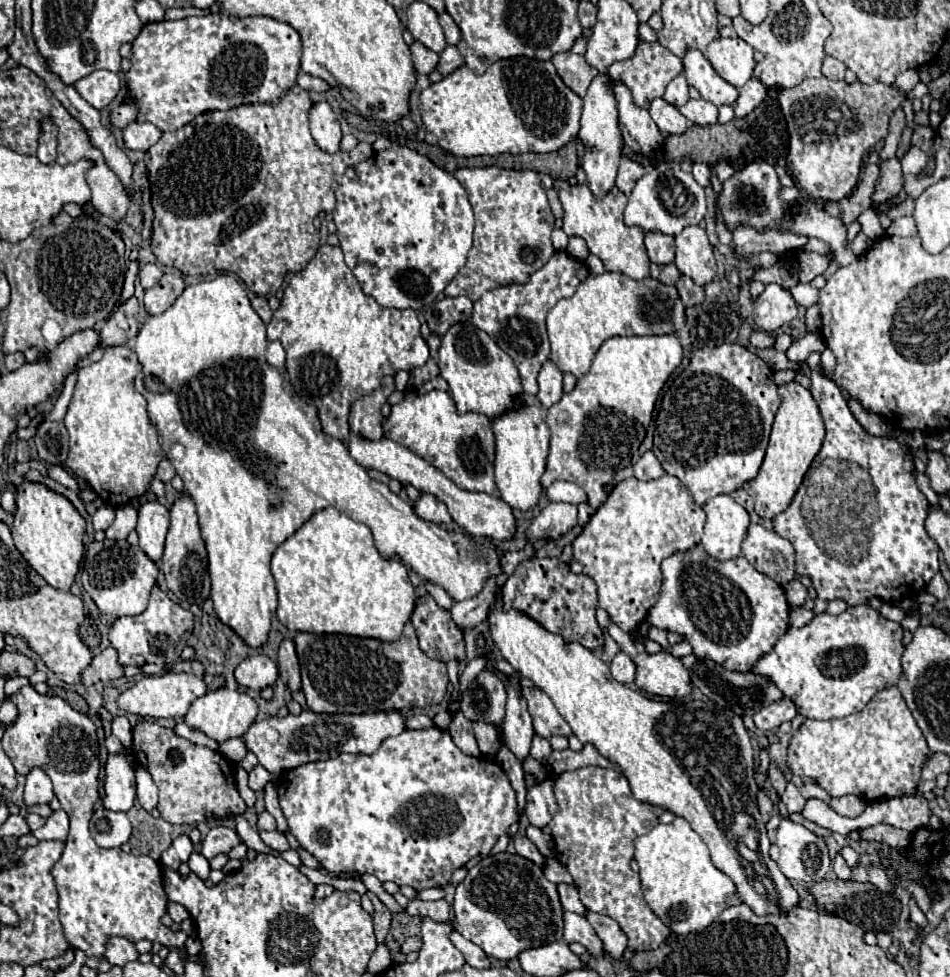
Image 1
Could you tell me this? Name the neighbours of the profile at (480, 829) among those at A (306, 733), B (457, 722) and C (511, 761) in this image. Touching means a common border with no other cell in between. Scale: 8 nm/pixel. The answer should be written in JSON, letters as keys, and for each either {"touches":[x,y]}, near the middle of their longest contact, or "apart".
{"A":{"touches":[342,753]},"B":{"touches":[459,747]},"C":{"touches":[511,786]}}

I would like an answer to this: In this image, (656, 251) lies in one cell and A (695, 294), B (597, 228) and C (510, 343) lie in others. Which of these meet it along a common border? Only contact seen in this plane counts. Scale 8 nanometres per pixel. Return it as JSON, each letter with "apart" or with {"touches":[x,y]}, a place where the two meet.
{"A":"apart","B":{"touches":[646,249]},"C":"apart"}

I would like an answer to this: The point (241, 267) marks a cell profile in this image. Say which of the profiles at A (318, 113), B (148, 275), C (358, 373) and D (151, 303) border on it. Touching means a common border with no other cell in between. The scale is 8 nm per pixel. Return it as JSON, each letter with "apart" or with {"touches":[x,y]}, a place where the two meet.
{"A":{"touches":[313,137]},"B":{"touches":[162,266]},"C":{"touches":[308,261]},"D":{"touches":[175,271]}}

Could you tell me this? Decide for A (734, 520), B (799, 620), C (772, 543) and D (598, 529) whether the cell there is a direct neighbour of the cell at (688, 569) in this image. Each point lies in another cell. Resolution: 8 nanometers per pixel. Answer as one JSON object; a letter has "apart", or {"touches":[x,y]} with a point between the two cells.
{"A":{"touches":[714,557]},"B":{"touches":[788,618]},"C":{"touches":[759,571]},"D":{"touches":[662,574]}}

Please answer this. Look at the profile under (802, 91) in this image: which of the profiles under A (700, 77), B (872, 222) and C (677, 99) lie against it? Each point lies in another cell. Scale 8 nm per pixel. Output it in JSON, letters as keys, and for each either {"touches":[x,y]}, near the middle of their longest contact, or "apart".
{"A":"apart","B":{"touches":[861,212]},"C":"apart"}

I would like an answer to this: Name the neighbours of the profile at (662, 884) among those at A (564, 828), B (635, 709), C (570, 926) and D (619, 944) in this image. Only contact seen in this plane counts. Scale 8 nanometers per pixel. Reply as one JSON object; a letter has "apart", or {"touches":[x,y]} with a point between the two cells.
{"A":{"touches":[649,905]},"B":{"touches":[709,852]},"C":"apart","D":"apart"}

